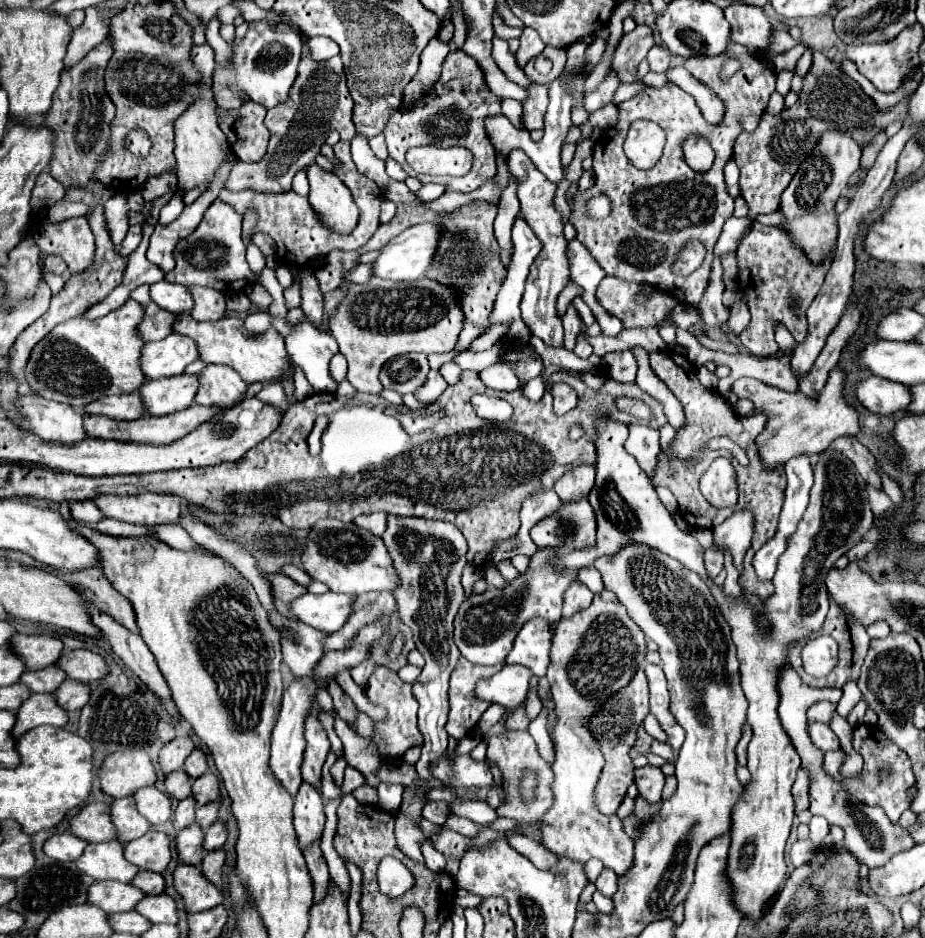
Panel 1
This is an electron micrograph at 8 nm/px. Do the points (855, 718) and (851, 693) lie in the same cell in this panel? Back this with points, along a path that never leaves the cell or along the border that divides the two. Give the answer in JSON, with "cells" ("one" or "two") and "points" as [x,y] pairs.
{"cells":"two","points":[[846,719],[848,718],[852,709],[858,704],[858,702],[863,700]]}

